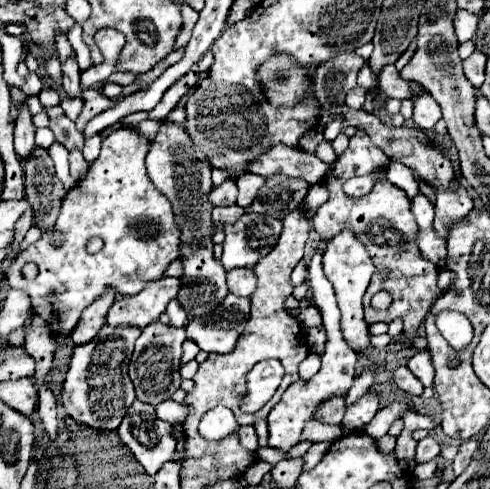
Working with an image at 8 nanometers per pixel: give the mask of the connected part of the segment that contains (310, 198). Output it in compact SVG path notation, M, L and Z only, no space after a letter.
M322 184L312 186L310 192L308 192L308 196L306 196L306 200L304 200L304 210L318 208L318 206L322 206L326 200L328 200L328 190L326 190Z

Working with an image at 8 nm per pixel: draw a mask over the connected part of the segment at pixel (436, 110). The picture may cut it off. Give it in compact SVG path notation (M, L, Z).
M414 84L412 88L414 88L414 92L418 92L418 96L414 98L414 122L422 130L432 130L434 124L442 118L440 106L436 104L436 100L432 96L428 96L428 92L424 92L424 88L420 84Z

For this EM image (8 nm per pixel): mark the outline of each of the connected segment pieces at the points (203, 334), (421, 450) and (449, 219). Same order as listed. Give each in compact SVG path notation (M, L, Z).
M228 294L216 310L204 318L194 318L186 328L186 340L192 340L200 350L224 354L234 350L250 314L250 300Z
M426 436L424 440L418 442L418 448L416 448L416 462L428 462L428 460L434 460L436 456L440 454L440 444L432 438L432 436Z
M462 184L452 186L452 190L438 190L436 194L436 220L434 228L444 238L448 224L460 222L474 208L474 198Z

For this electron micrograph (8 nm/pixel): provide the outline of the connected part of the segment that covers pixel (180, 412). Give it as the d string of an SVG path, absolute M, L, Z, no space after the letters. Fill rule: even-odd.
M168 400L168 402L162 402L160 406L156 406L156 416L164 422L170 422L172 426L176 428L182 428L182 422L184 422L184 416L186 416L186 408L174 400Z

